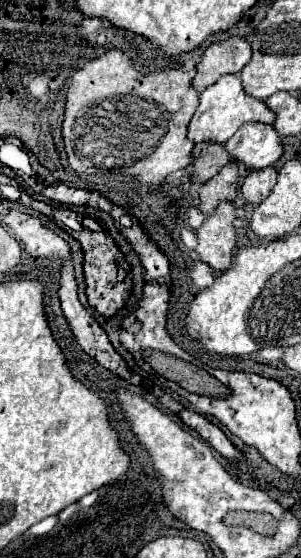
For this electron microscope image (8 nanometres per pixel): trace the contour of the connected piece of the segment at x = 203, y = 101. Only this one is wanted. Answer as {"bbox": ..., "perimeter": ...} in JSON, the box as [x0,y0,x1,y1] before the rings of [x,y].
{"bbox":[188,74,274,142],"perimeter":[[[226,74],[200,94],[200,106],[188,124],[188,138],[194,142],[204,142],[204,140],[226,142],[230,140],[230,136],[234,136],[234,132],[244,122],[270,122],[272,124],[274,112],[266,108],[266,102],[258,98],[250,98],[244,92],[242,80],[238,80],[238,74]]]}

